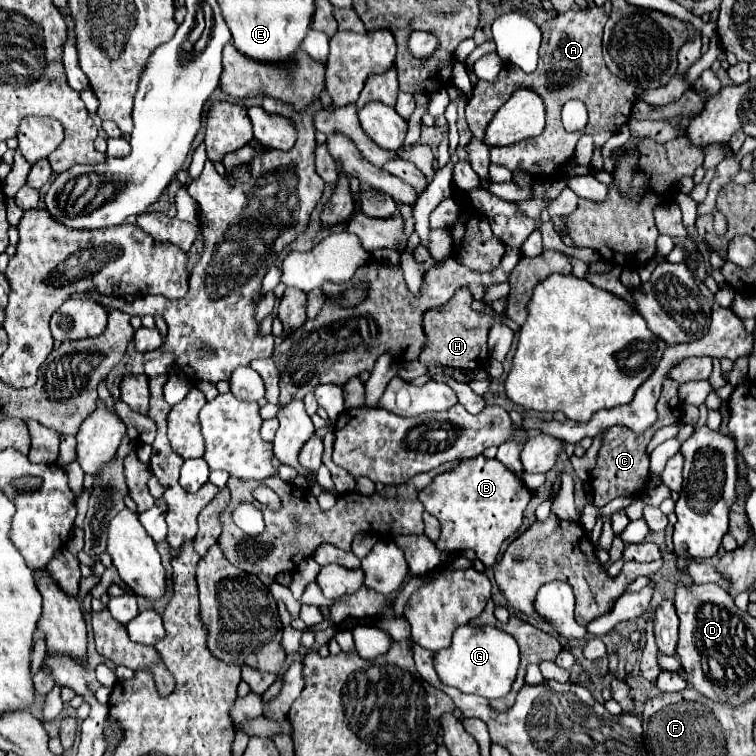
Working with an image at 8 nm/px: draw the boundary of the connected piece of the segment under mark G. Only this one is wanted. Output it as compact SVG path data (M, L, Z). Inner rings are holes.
M462 625L452 637L452 645L436 653L434 665L442 683L460 689L466 695L480 695L486 699L504 697L510 691L510 685L516 677L520 663L516 641L494 627L470 627Z

